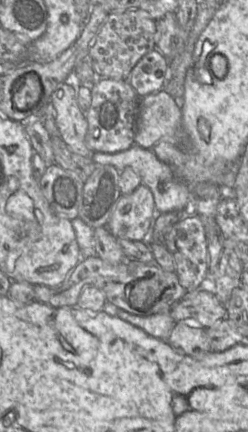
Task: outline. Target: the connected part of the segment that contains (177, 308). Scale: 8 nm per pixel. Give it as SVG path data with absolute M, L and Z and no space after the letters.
M197 289L173 304L169 313L175 322L194 319L206 329L226 318L226 307L214 293Z

